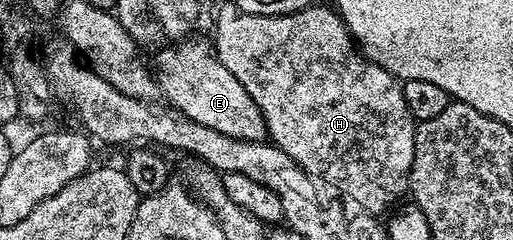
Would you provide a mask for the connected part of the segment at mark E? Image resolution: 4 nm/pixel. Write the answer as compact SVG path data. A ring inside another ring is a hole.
M184 38L170 46L163 46L158 49L159 68L157 67L157 79L159 82L160 93L165 94L166 103L175 111L193 118L193 122L201 122L201 126L209 126L209 130L221 130L221 134L229 134L229 138L238 140L248 140L257 142L268 139L265 118L261 110L253 102L249 90L225 70L223 63L219 61L218 56L213 54L213 44L207 38Z

